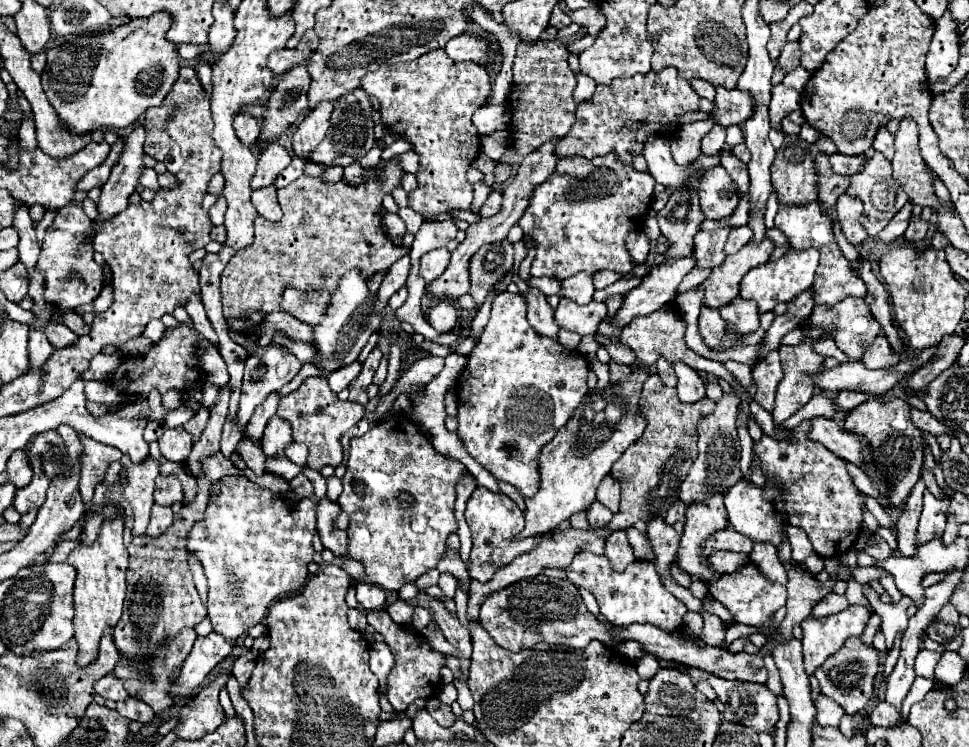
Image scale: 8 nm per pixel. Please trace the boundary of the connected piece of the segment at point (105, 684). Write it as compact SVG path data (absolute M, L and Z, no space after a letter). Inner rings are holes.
M108 674L108 676L100 678L100 680L94 684L94 690L96 690L96 694L100 694L102 698L114 700L114 702L120 702L120 700L126 700L126 698L128 698L128 692L126 692L124 686L120 684L120 680L114 680L114 674Z

